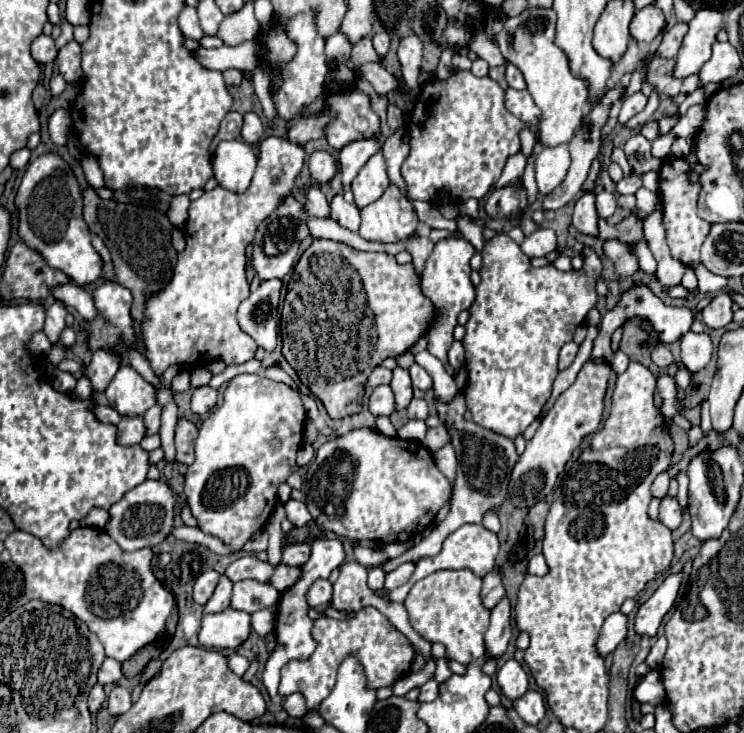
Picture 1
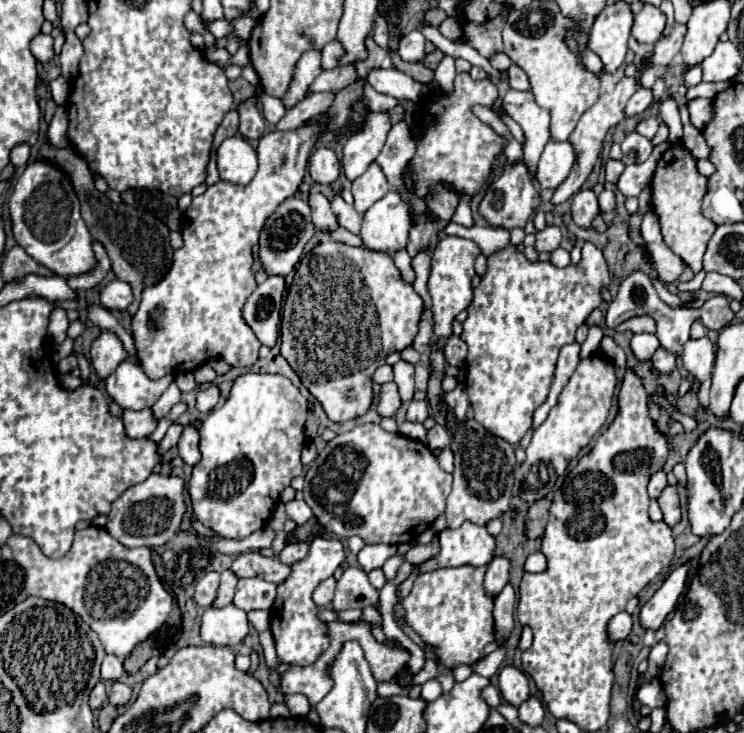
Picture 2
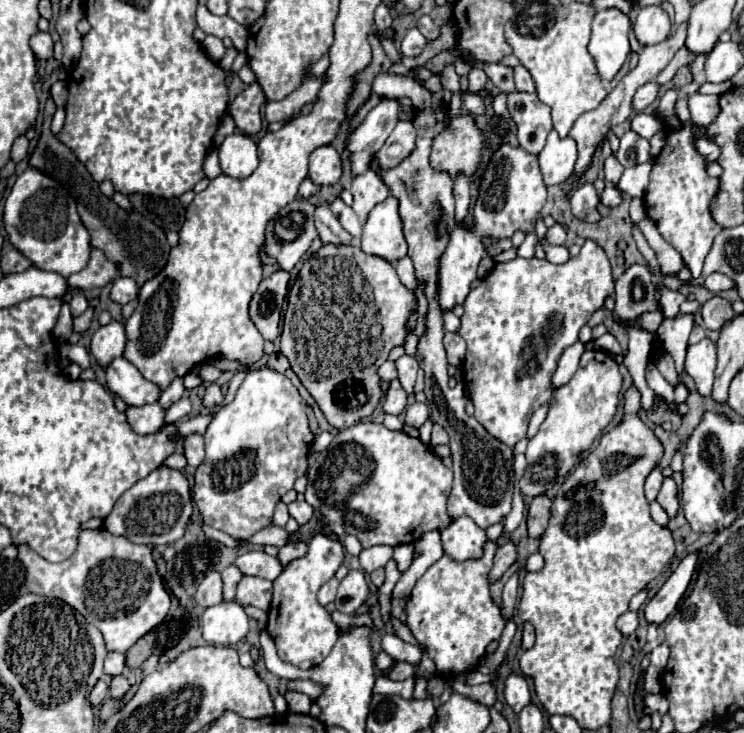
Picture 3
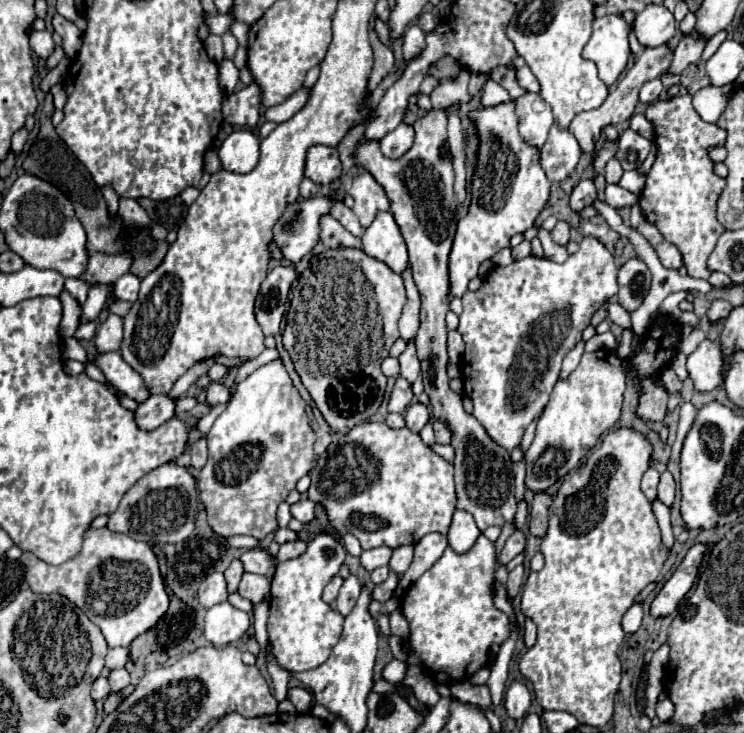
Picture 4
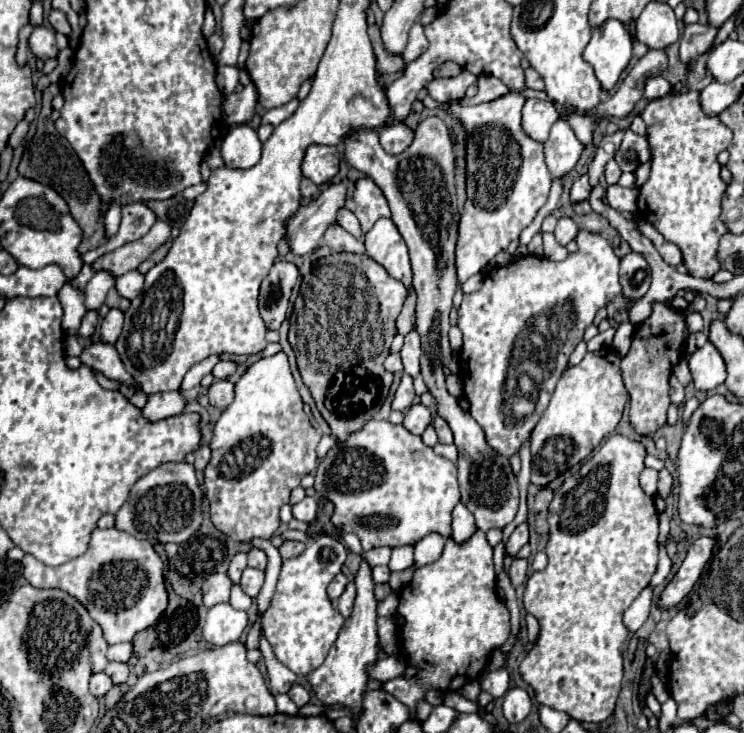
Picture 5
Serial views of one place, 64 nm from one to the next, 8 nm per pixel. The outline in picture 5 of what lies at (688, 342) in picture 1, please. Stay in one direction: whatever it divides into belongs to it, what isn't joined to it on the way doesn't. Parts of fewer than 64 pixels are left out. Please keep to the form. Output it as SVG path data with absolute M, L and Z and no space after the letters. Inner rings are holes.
M706 342L690 356L688 368L696 390L712 390L726 380L726 364L712 342Z

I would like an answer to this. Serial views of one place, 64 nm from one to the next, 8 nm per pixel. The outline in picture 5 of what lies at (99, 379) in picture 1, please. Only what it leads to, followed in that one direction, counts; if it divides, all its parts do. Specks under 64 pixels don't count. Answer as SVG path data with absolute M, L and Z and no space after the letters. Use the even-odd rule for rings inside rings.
M112 308L100 324L100 340L104 340L106 344L116 344L120 332L122 332L122 324L124 324L124 314L120 310Z

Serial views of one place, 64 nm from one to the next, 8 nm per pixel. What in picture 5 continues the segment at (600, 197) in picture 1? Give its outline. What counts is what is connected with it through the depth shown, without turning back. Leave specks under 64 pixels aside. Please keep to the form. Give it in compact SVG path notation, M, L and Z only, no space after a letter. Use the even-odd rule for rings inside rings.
M618 184L614 186L608 186L606 188L606 200L612 208L624 212L636 212L636 200L638 200L638 190L632 190L632 188L622 188Z

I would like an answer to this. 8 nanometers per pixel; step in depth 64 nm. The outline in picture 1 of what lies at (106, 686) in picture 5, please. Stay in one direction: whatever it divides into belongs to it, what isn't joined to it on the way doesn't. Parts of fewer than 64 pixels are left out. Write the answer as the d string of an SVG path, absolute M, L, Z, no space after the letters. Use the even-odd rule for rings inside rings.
M96 684L96 686L90 690L90 696L88 696L88 710L90 710L92 714L96 714L96 712L102 708L104 702L106 702L104 688L102 688L100 684Z

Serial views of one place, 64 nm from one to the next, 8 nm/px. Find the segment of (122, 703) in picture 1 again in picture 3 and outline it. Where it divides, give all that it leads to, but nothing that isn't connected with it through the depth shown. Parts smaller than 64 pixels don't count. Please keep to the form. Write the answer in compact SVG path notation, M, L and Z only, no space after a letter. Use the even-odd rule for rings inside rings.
M114 676L112 682L110 682L110 698L114 700L120 700L124 698L124 694L130 690L130 684L124 676Z

